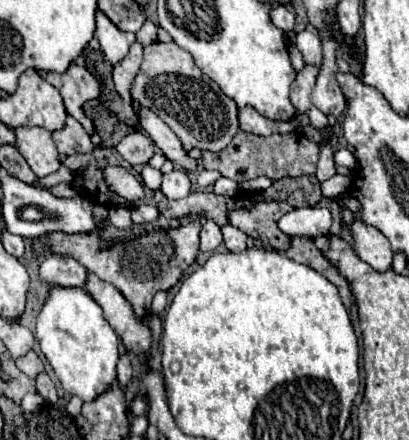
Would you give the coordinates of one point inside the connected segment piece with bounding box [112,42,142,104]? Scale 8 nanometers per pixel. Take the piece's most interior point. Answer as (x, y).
(123, 74)

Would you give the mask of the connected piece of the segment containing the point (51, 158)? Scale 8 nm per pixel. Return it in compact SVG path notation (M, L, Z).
M40 126L14 128L16 148L22 152L36 176L48 176L60 168L60 156L52 134Z

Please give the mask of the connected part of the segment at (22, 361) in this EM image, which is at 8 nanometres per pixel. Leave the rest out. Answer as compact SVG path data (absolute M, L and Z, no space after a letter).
M30 350L28 354L24 354L22 358L16 358L16 366L24 372L24 374L28 374L30 378L36 378L42 370L44 370L44 366L42 366L42 360Z

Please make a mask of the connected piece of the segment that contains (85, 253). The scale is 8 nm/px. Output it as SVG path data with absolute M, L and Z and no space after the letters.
M196 220L196 222L190 222L186 226L174 228L170 232L156 230L152 234L144 234L138 240L134 240L132 244L120 242L108 250L102 250L98 244L100 242L100 228L98 228L98 232L90 232L90 236L70 236L64 232L54 232L50 236L34 238L32 240L32 252L44 254L50 250L50 252L56 252L62 256L74 256L92 274L114 284L124 294L124 298L130 302L130 306L134 308L134 314L142 318L142 316L146 316L146 312L150 312L152 296L158 290L170 290L178 282L182 272L196 260L198 244L200 244L200 240L198 240L200 228L202 228L202 224Z

